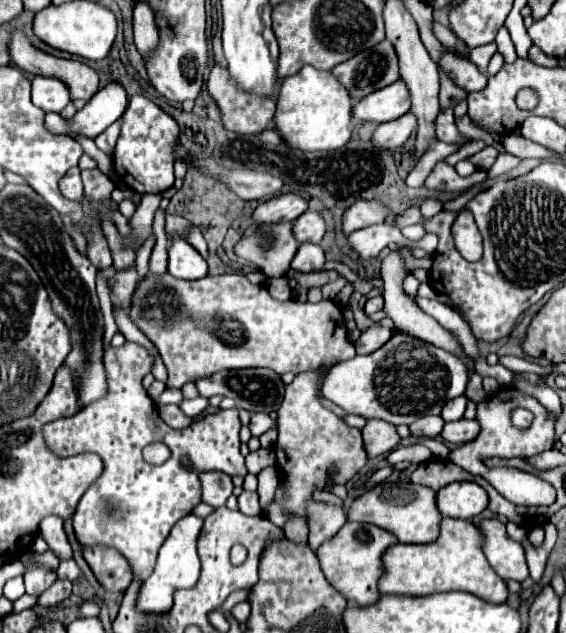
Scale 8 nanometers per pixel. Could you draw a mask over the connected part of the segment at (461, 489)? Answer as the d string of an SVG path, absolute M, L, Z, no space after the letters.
M471 481L451 483L437 491L437 503L443 517L473 519L489 507L487 491Z

